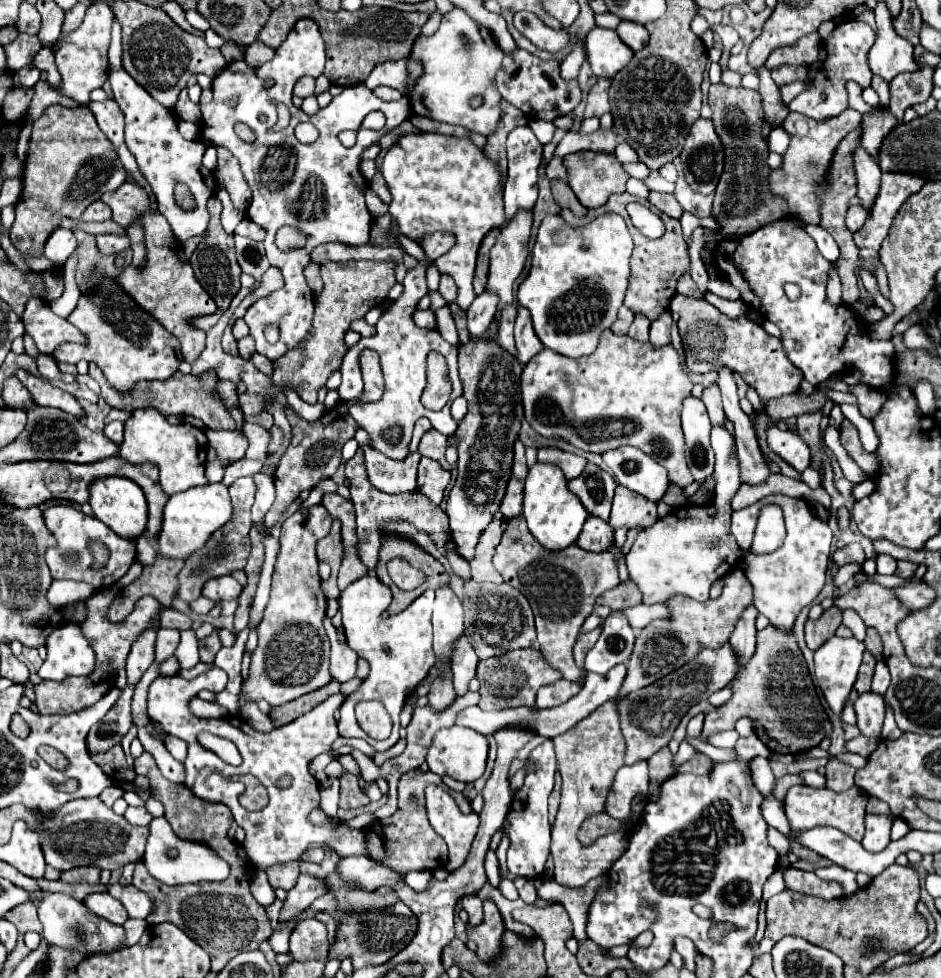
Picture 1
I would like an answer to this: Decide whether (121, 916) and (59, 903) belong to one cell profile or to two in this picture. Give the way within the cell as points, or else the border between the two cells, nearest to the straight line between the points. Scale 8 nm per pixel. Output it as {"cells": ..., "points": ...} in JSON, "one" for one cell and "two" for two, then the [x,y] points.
{"cells":"two","points":[[84,902],[85,906],[94,915],[104,918],[107,922],[111,922],[111,924],[123,927]]}

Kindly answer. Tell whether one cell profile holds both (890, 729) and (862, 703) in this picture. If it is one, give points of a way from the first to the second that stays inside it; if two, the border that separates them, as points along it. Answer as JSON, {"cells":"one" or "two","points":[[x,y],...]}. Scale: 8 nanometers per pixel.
{"cells":"two","points":[[880,739],[883,729],[883,723],[885,720],[885,702]]}

